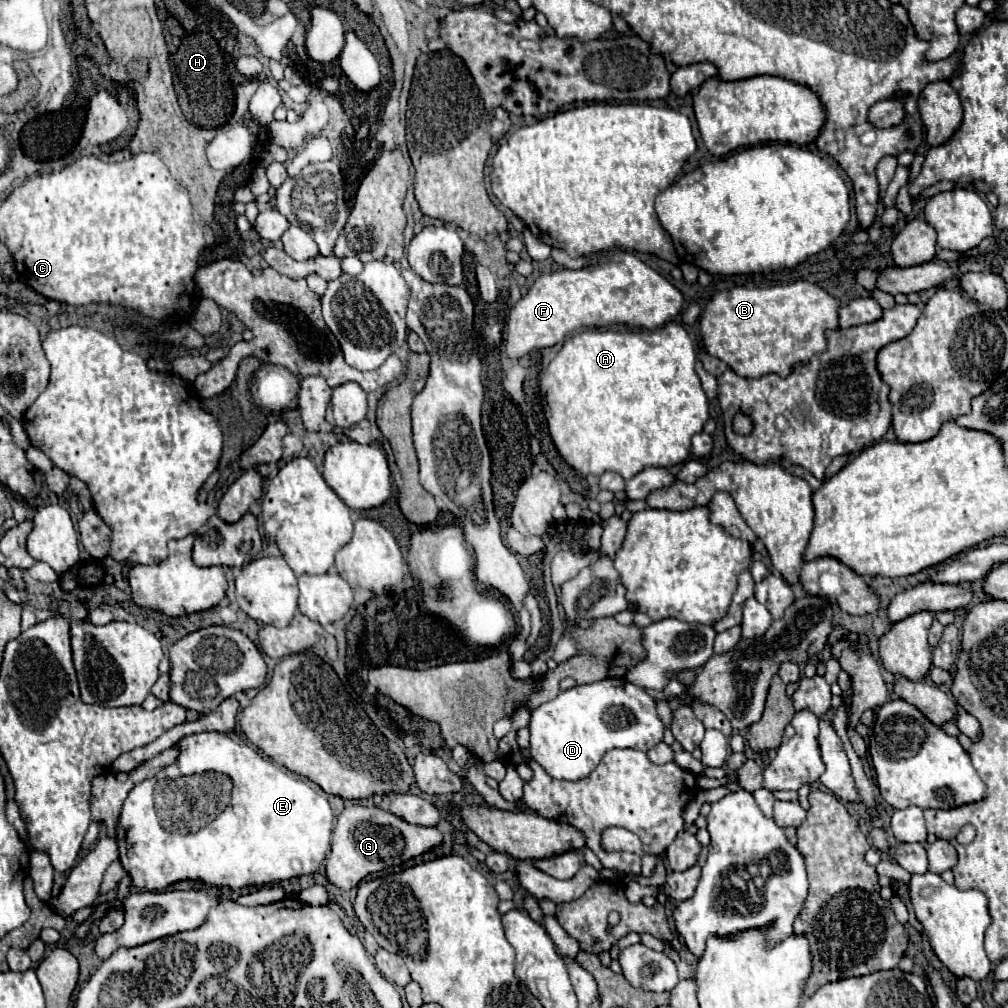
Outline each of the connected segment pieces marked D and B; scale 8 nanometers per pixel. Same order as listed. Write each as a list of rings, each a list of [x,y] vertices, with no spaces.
[[[604,678],[594,684],[574,686],[566,692],[560,692],[554,700],[544,702],[532,712],[528,728],[530,728],[530,756],[552,778],[582,780],[598,766],[602,756],[612,748],[634,748],[640,752],[648,752],[652,746],[662,742],[666,726],[656,712],[656,700],[646,690],[630,684],[626,678]]]
[[[808,282],[775,284],[768,288],[736,286],[726,292],[716,292],[700,316],[700,336],[704,350],[710,356],[726,362],[742,378],[762,378],[766,374],[778,374],[786,378],[790,368],[798,362],[808,362],[814,354],[826,348],[824,330],[838,326],[838,300],[828,296],[822,288]]]

